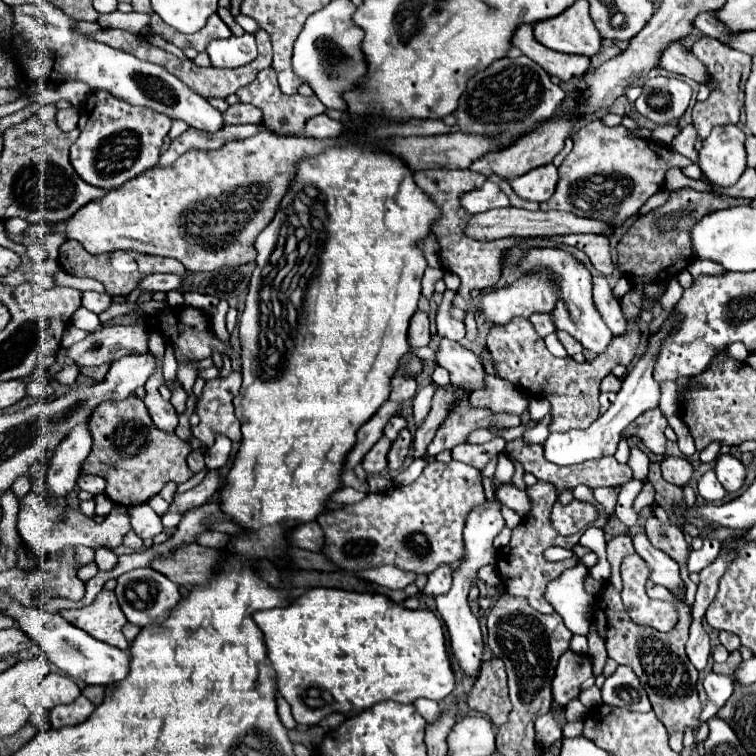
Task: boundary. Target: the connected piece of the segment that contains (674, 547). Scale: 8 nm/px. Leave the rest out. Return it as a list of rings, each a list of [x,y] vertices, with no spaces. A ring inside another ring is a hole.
[[[650,516],[644,524],[646,536],[650,544],[662,552],[666,552],[672,560],[676,560],[680,566],[686,566],[688,562],[688,542],[684,538],[684,532],[676,528],[674,524],[660,524],[656,516]]]

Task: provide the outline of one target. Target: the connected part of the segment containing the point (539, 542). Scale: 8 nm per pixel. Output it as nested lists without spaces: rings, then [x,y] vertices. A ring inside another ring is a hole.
[[[538,480],[534,486],[526,488],[526,494],[528,494],[528,498],[532,502],[532,510],[528,512],[528,516],[516,528],[512,528],[510,544],[504,546],[504,548],[498,548],[498,552],[496,552],[496,568],[498,568],[498,574],[500,574],[500,580],[504,584],[506,594],[510,594],[510,596],[526,596],[530,600],[530,604],[538,612],[550,614],[550,612],[554,612],[554,608],[544,598],[546,584],[550,580],[554,580],[554,576],[560,576],[566,568],[572,568],[572,564],[576,564],[576,560],[570,558],[570,560],[560,560],[560,562],[548,562],[544,558],[544,550],[548,546],[574,548],[574,544],[578,544],[582,532],[576,532],[572,536],[560,536],[550,526],[550,510],[552,510],[552,506],[556,502],[556,486],[554,484]]]

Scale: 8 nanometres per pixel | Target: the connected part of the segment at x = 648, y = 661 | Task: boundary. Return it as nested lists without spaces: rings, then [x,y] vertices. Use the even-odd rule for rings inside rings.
[[[629,535],[614,537],[614,546],[608,548],[608,562],[612,566],[610,580],[604,584],[604,590],[600,592],[600,608],[594,616],[594,626],[598,636],[604,640],[608,656],[616,660],[622,666],[630,666],[634,674],[640,678],[642,686],[646,688],[654,714],[662,720],[662,724],[668,730],[670,736],[670,748],[674,752],[682,750],[682,736],[684,730],[698,726],[698,716],[702,712],[696,692],[698,682],[698,670],[694,664],[690,664],[684,644],[688,640],[688,628],[692,622],[690,608],[686,604],[678,604],[678,624],[670,632],[654,632],[654,628],[646,628],[640,624],[634,624],[630,616],[626,616],[622,600],[620,600],[620,564],[622,558],[628,554],[634,554],[634,544]]]

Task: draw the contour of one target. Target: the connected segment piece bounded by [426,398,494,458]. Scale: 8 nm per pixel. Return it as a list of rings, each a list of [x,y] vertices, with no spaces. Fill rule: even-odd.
[[[460,400],[446,422],[438,428],[434,440],[426,448],[426,456],[434,458],[442,450],[452,450],[456,444],[462,444],[466,436],[476,428],[490,428],[494,424],[494,414],[482,408],[470,408],[468,400]]]

